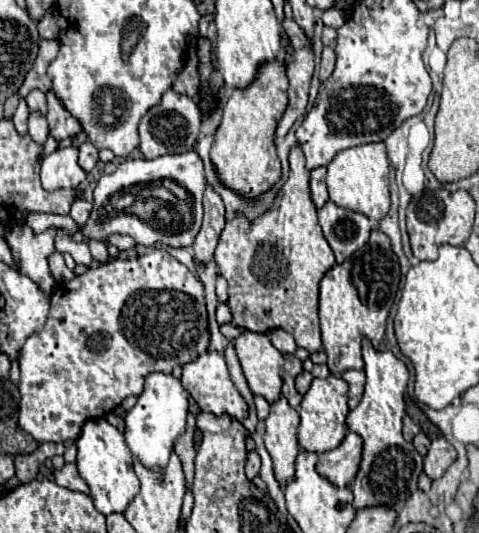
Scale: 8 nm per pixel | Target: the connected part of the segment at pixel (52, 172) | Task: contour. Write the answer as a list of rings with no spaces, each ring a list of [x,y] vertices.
[[[58,148],[42,160],[42,186],[46,190],[58,188],[76,188],[86,178],[88,172],[78,166],[78,148]]]

